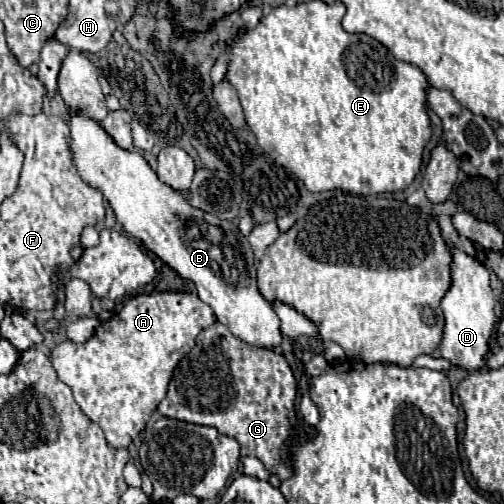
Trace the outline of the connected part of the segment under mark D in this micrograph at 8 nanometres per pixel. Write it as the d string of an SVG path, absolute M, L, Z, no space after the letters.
M450 247L452 255L452 283L440 301L444 311L444 335L440 341L440 353L444 359L460 365L464 371L476 371L484 367L484 359L494 335L496 315L494 315L494 291L490 287L490 269L486 269L478 259Z

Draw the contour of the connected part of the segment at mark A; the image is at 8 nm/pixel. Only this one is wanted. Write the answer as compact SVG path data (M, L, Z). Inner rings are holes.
M150 293L130 297L124 307L110 319L100 321L100 327L84 343L64 341L52 351L52 365L58 379L70 385L80 409L102 427L108 443L112 447L128 447L132 439L144 429L150 415L156 411L162 397L166 397L166 387L170 383L172 371L178 361L190 353L198 333L216 321L210 305L202 303L196 293Z

